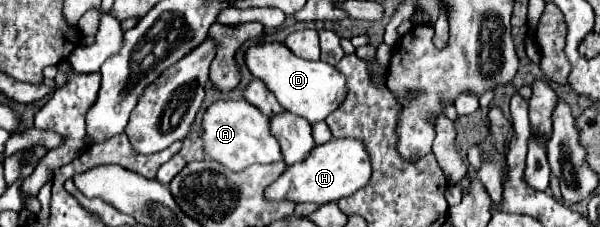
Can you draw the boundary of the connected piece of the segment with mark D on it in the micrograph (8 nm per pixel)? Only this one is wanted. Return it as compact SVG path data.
M259 44L249 48L247 66L251 74L267 84L267 88L275 94L279 104L297 116L303 116L311 124L325 120L331 112L335 112L347 96L347 80L345 76L327 62L311 62L295 56L283 44Z

